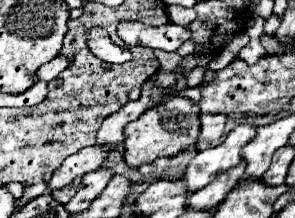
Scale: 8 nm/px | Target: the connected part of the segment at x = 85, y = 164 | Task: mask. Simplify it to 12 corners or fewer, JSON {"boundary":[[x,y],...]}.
{"boundary":[[90,146],[68,156],[48,180],[50,192],[98,170],[110,148]]}

